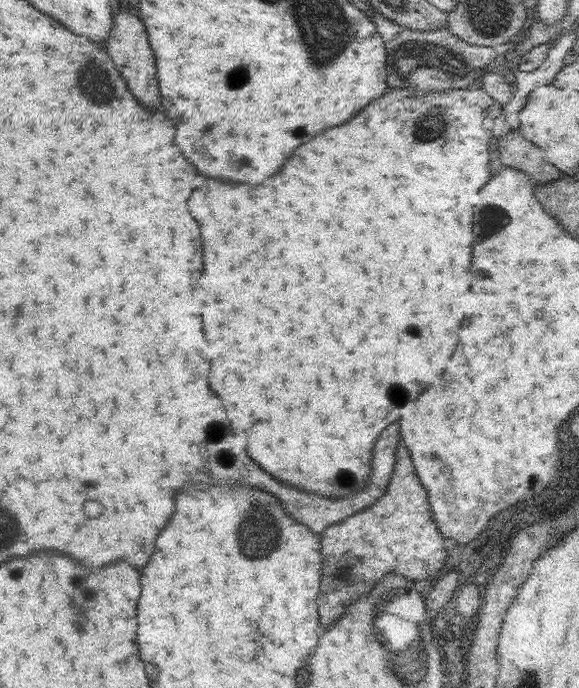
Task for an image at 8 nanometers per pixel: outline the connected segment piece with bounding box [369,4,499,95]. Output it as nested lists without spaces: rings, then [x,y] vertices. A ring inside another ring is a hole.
[[[369,4],[371,8],[371,20],[376,26],[378,34],[384,41],[386,53],[386,68],[387,68],[387,85],[391,88],[403,88],[409,90],[410,93],[430,93],[433,90],[436,93],[444,93],[445,90],[454,90],[455,88],[468,88],[473,82],[479,82],[485,71],[490,67],[488,64],[494,64],[496,60],[495,47],[481,47],[478,45],[471,45],[465,40],[462,40],[456,35],[451,35],[448,26],[442,29],[434,29],[434,31],[414,31],[406,27],[396,25],[390,18],[378,12]]]

